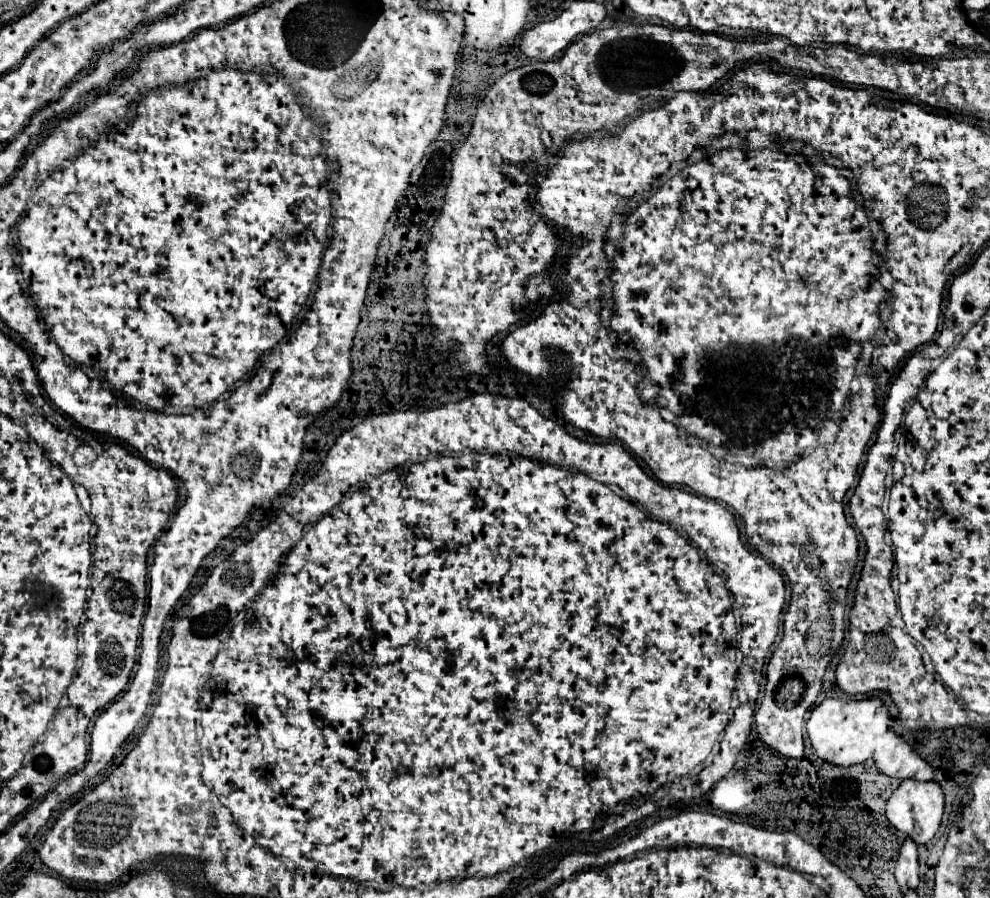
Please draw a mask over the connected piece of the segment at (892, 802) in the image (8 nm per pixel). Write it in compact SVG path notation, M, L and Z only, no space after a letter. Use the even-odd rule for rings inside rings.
M904 779L898 785L898 789L892 793L892 797L888 799L888 805L886 805L886 817L888 817L890 825L896 827L898 831L906 833L908 837L916 839L916 843L920 843L920 845L928 843L936 835L942 813L944 813L944 791L938 781Z

